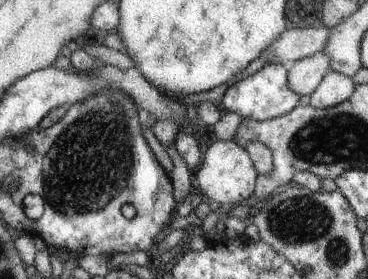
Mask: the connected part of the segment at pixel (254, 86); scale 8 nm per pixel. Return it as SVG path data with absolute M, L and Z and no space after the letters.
M268 64L254 75L233 83L222 99L224 112L236 113L255 121L272 120L292 112L298 106L300 95L289 87L289 74L282 64Z

